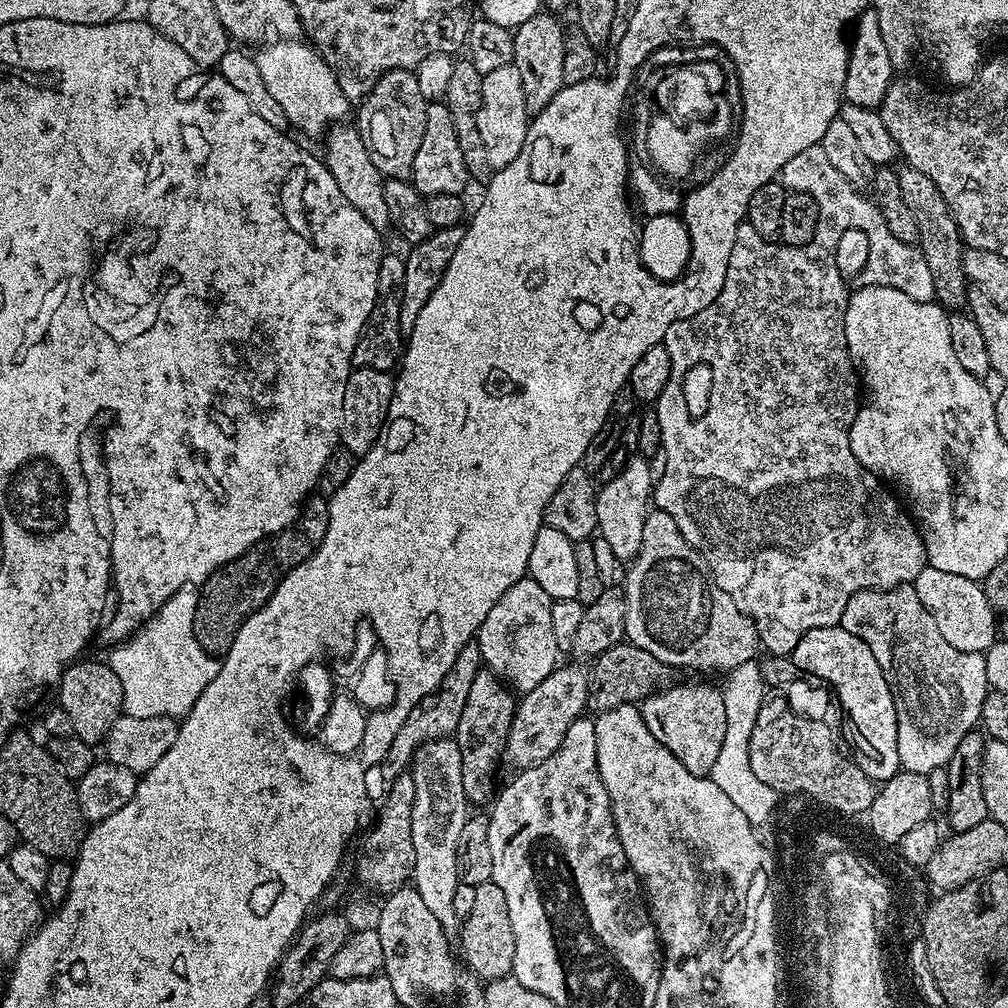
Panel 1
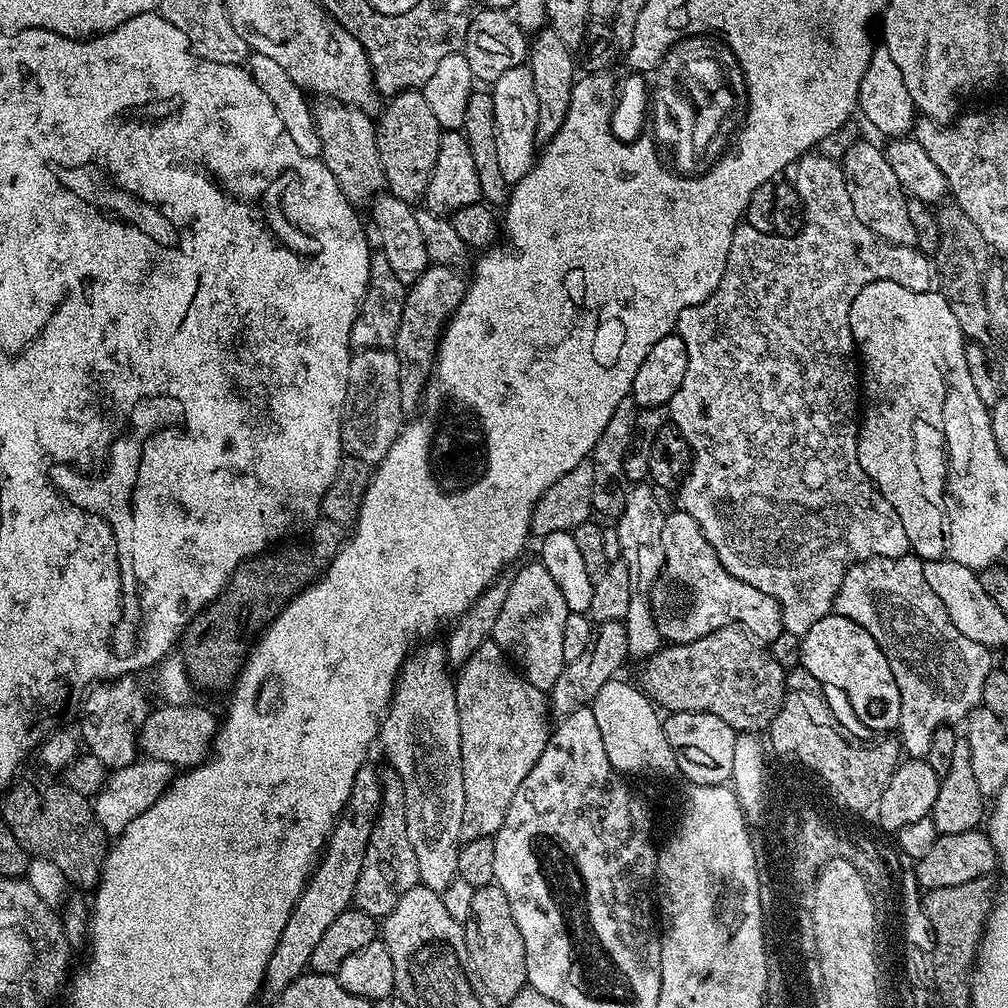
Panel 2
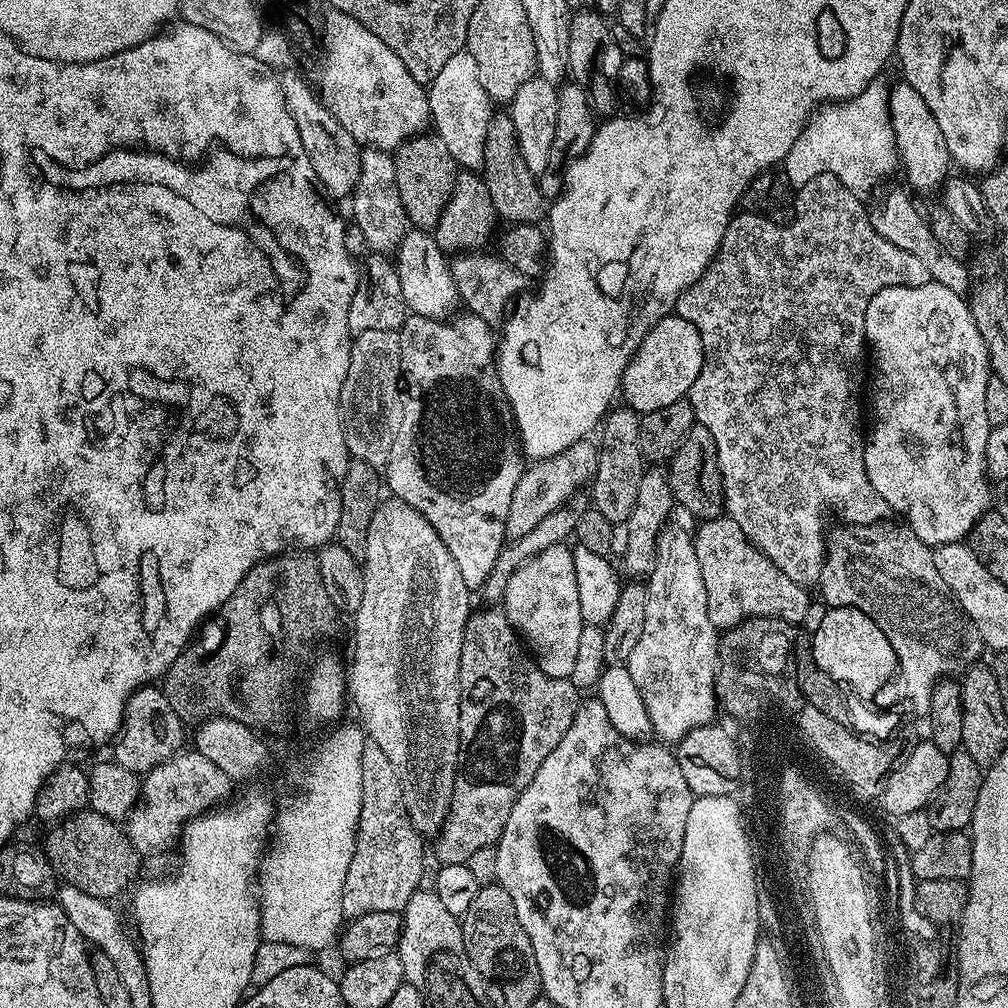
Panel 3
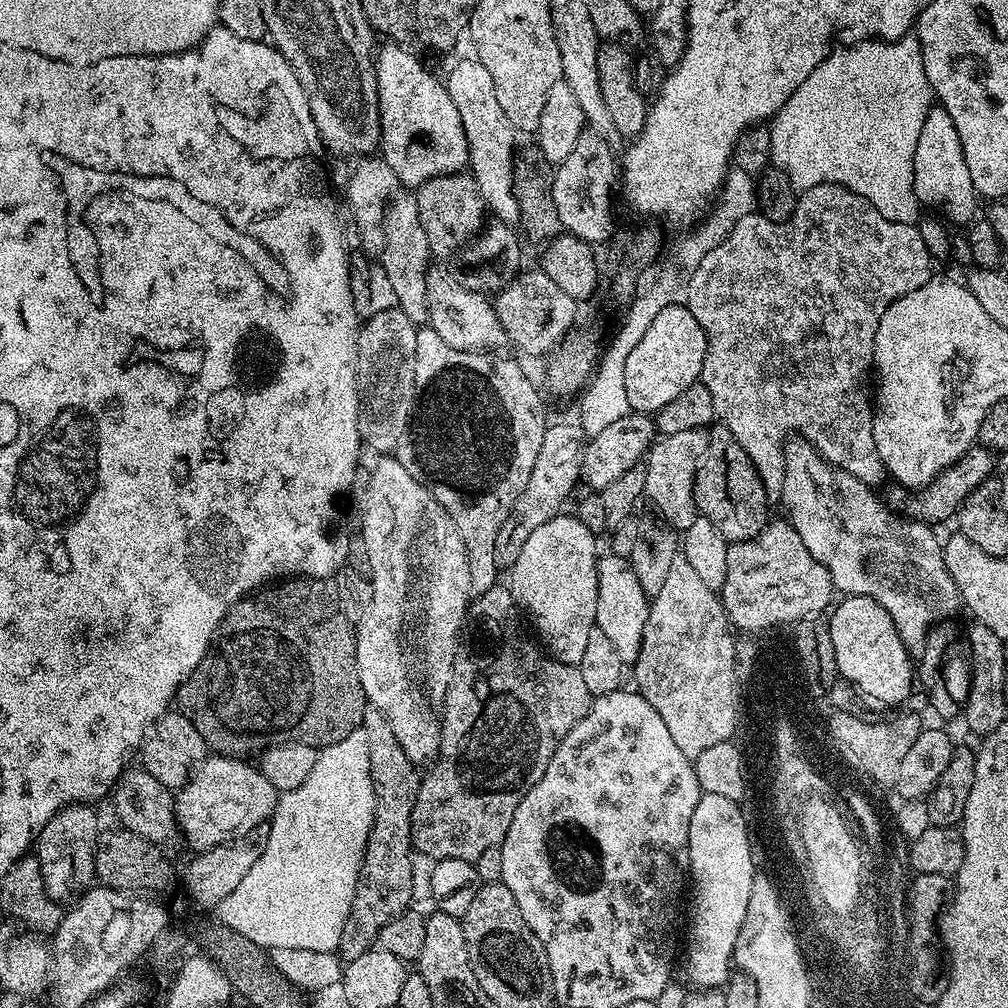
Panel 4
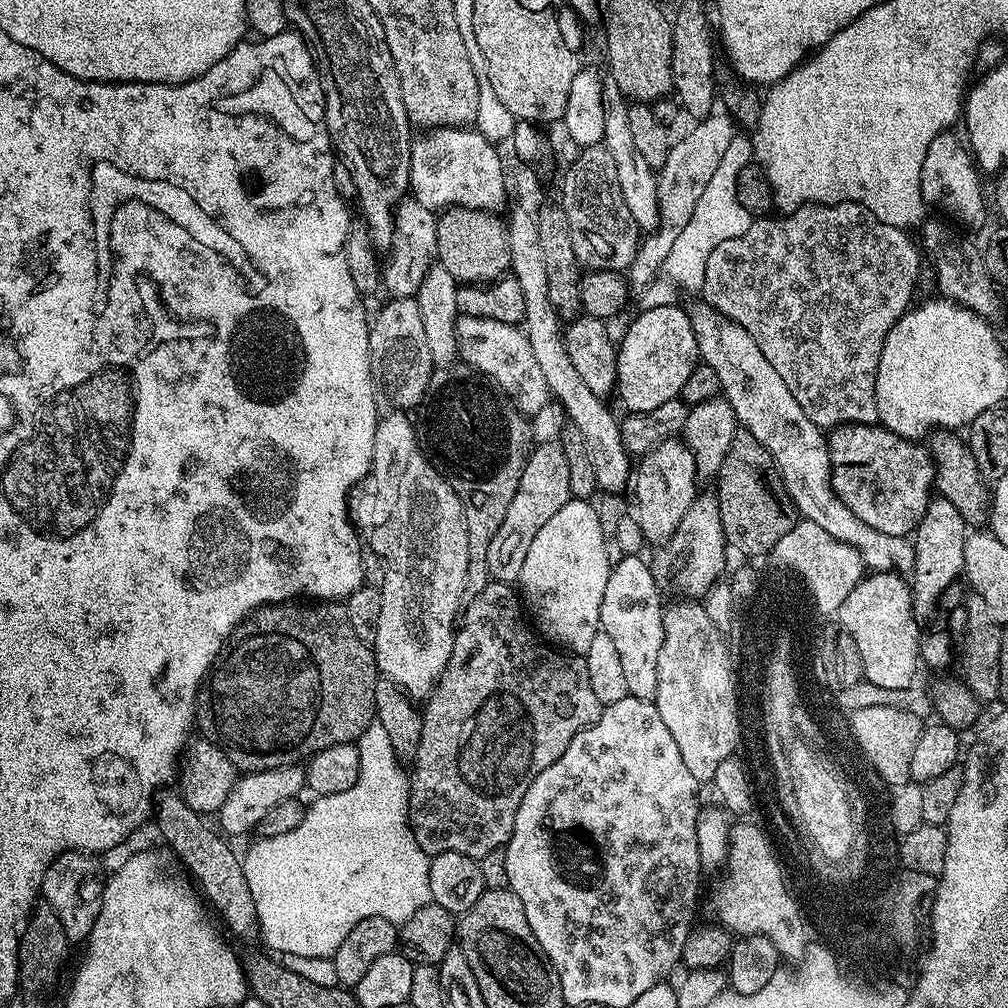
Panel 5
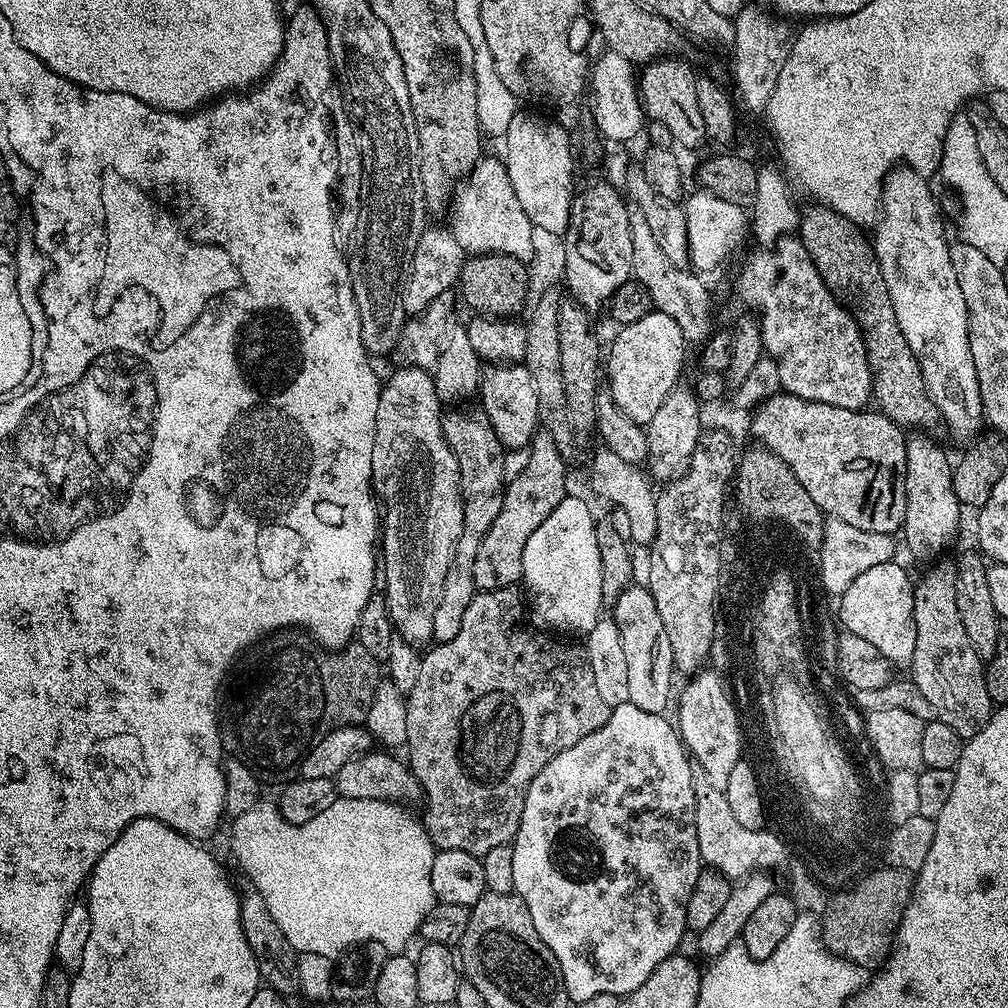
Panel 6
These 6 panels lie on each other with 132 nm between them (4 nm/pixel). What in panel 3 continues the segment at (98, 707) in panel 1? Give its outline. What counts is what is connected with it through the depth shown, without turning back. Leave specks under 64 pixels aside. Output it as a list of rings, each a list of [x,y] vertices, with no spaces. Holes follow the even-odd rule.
[[[163,687],[138,688],[128,698],[128,705],[124,711],[124,727],[114,741],[115,763],[126,766],[126,770],[137,774],[154,770],[185,747],[184,731],[186,725],[178,718],[178,714],[174,714],[174,706],[166,702]]]

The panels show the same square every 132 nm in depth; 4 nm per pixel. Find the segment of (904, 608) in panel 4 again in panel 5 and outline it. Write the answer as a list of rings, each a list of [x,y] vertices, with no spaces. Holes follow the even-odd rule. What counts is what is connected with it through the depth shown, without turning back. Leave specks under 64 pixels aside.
[[[697,302],[687,309],[694,338],[698,342],[699,359],[718,374],[720,392],[734,406],[737,425],[754,434],[774,458],[778,474],[792,499],[792,505],[803,519],[822,526],[830,538],[846,542],[860,552],[865,569],[872,572],[911,573],[914,566],[914,543],[909,537],[882,534],[874,526],[859,521],[832,488],[831,454],[825,433],[798,406],[798,398],[790,394],[790,386],[782,382],[778,370],[766,362],[766,354],[758,350],[758,342],[738,322],[714,311],[710,305]]]

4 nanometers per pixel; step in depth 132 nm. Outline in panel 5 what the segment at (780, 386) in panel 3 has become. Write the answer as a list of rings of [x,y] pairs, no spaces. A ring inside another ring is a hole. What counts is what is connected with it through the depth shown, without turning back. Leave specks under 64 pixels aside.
[[[853,200],[838,202],[837,204],[804,204],[798,210],[787,214],[780,214],[777,217],[777,220],[772,220],[773,218],[753,219],[750,230],[746,230],[746,234],[742,234],[738,238],[730,238],[726,242],[721,242],[710,254],[710,258],[706,258],[706,274],[704,275],[704,287],[702,289],[702,295],[704,295],[702,296],[703,303],[710,305],[714,311],[722,313],[726,318],[738,322],[738,326],[742,326],[748,331],[750,338],[754,338],[754,342],[758,342],[758,350],[762,350],[762,354],[766,354],[766,362],[770,362],[770,366],[774,366],[774,370],[778,370],[778,375],[782,378],[782,382],[786,382],[786,386],[790,386],[790,394],[794,394],[794,398],[798,398],[798,406],[802,406],[802,410],[806,410],[810,422],[817,424],[821,430],[833,430],[845,424],[875,424],[878,421],[878,402],[876,401],[878,358],[882,358],[882,346],[886,342],[886,334],[901,320],[904,313],[908,311],[910,305],[913,303],[912,295],[915,294],[916,283],[920,280],[920,260],[922,264],[921,249],[913,237],[913,241],[908,237],[911,235],[905,229],[886,226],[886,222],[874,218],[874,214],[870,214],[870,210],[866,210],[866,206],[862,206]]]

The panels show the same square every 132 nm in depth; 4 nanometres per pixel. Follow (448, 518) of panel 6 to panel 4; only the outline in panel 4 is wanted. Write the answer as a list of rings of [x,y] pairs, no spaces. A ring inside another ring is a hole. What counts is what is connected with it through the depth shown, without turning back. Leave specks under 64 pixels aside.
[[[388,454],[377,460],[380,461],[373,466],[372,473],[368,476],[368,485],[364,488],[364,497],[360,500],[360,532],[364,535],[362,546],[370,556],[372,571],[370,579],[374,590],[374,602],[370,602],[370,610],[363,616],[360,623],[355,625],[356,665],[358,678],[362,682],[362,690],[366,694],[369,705],[377,708],[386,718],[386,722],[390,722],[390,730],[394,730],[394,738],[398,738],[398,746],[406,750],[406,758],[410,758],[410,762],[414,765],[424,766],[435,760],[440,753],[440,717],[444,710],[446,690],[450,686],[450,678],[454,670],[456,648],[460,645],[460,627],[463,626],[467,617],[470,603],[470,562],[466,554],[466,546],[462,542],[462,534],[458,534],[458,526],[454,526],[450,514],[446,514],[438,498],[434,498],[434,494],[426,490],[426,486],[418,483],[414,474],[410,474],[410,470],[406,470],[406,466],[402,466],[402,462],[398,462],[395,455]]]

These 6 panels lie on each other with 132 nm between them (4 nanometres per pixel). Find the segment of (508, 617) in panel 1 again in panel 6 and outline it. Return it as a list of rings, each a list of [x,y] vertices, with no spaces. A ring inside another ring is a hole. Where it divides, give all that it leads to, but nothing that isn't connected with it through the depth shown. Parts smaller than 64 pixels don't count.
[[[569,494],[550,510],[550,518],[530,534],[526,550],[522,550],[522,584],[532,595],[530,612],[534,620],[536,615],[535,623],[541,629],[556,634],[586,634],[602,619],[600,608],[603,609],[606,603],[602,596],[603,566],[595,538],[596,521],[587,502],[580,496]]]

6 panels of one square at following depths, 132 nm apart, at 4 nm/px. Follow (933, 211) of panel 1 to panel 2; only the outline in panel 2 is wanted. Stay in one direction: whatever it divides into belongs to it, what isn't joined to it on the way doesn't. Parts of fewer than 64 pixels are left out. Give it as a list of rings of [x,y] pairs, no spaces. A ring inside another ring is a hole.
[[[954,202],[945,203],[936,212],[936,221],[940,231],[940,245],[934,253],[934,267],[939,291],[946,298],[954,318],[958,318],[958,326],[964,331],[965,337],[989,350],[995,349],[995,344],[1001,343],[1002,337],[992,319],[990,303],[984,297],[983,272],[988,264],[990,246],[986,238],[982,238],[982,230],[978,230],[973,220]]]

